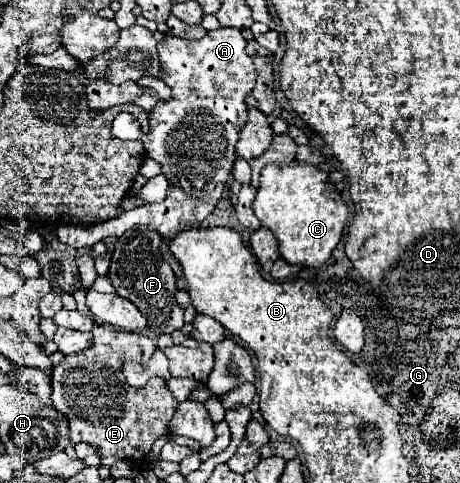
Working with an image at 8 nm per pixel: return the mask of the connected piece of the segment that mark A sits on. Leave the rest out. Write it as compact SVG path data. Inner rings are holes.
M219 27L209 31L199 41L187 41L181 37L173 37L167 33L165 41L157 45L159 61L161 61L161 79L171 87L171 99L167 103L157 103L157 107L149 113L149 133L143 137L143 145L147 157L155 159L161 165L161 173L171 181L167 197L161 203L149 203L145 207L135 207L131 213L123 213L115 219L109 219L101 225L93 227L77 227L77 225L61 225L57 227L57 237L61 243L71 245L75 249L91 247L107 235L121 237L129 225L141 223L153 227L163 241L171 239L185 231L185 227L199 225L219 203L225 185L229 183L229 175L235 161L235 143L241 127L247 123L247 107L245 97L253 89L255 81L255 67L249 55L245 53L245 39L241 31L235 27Z

